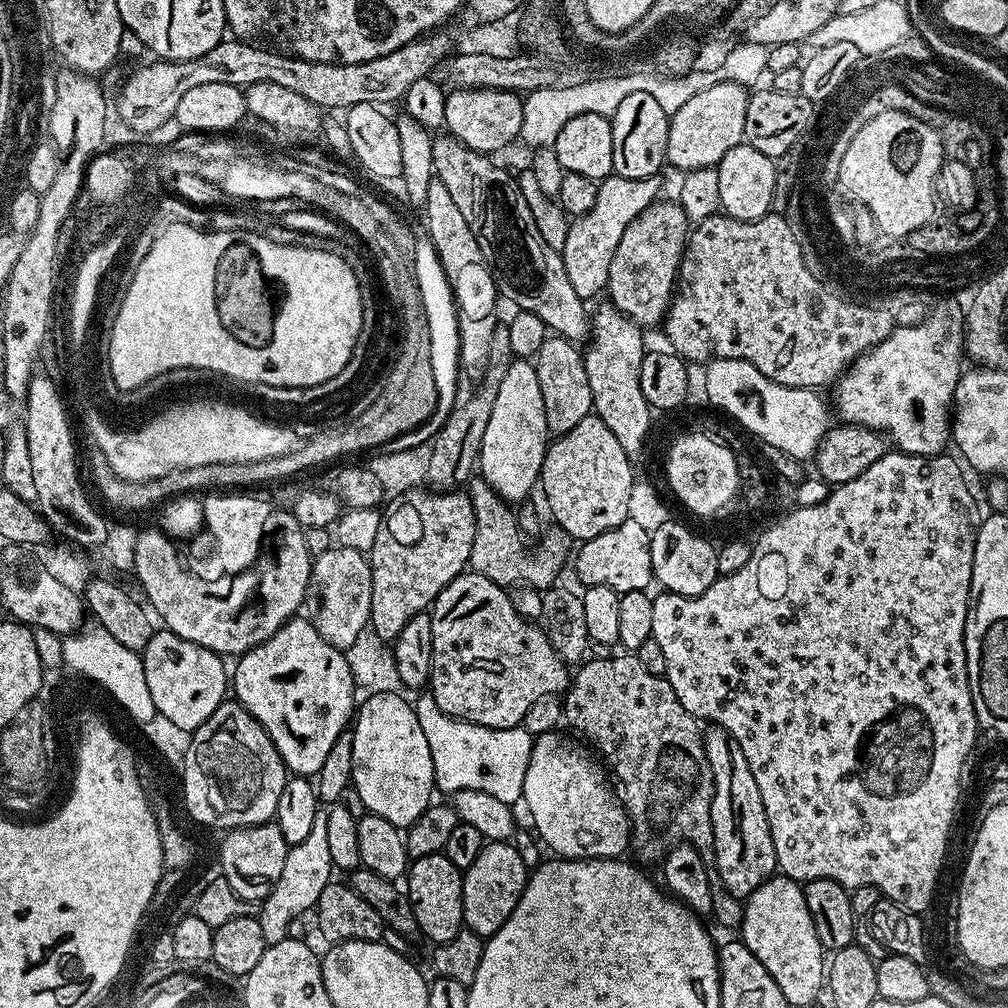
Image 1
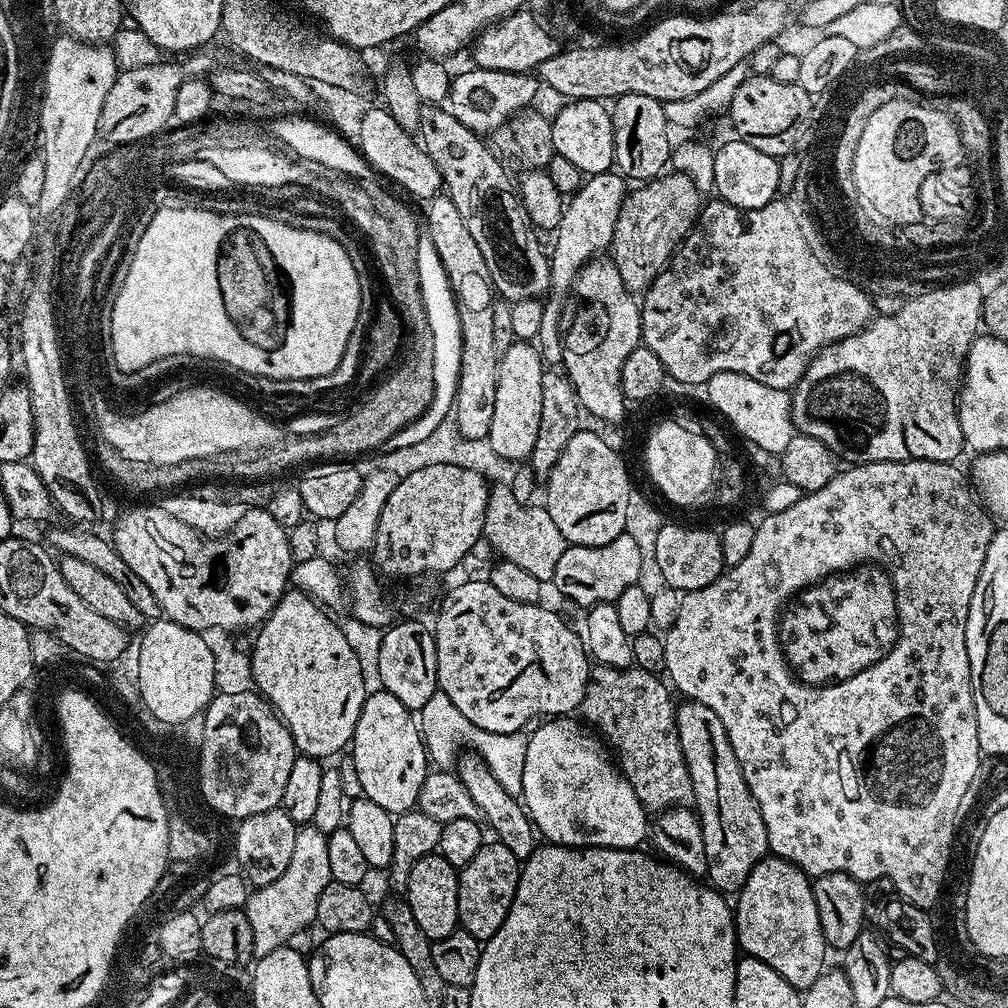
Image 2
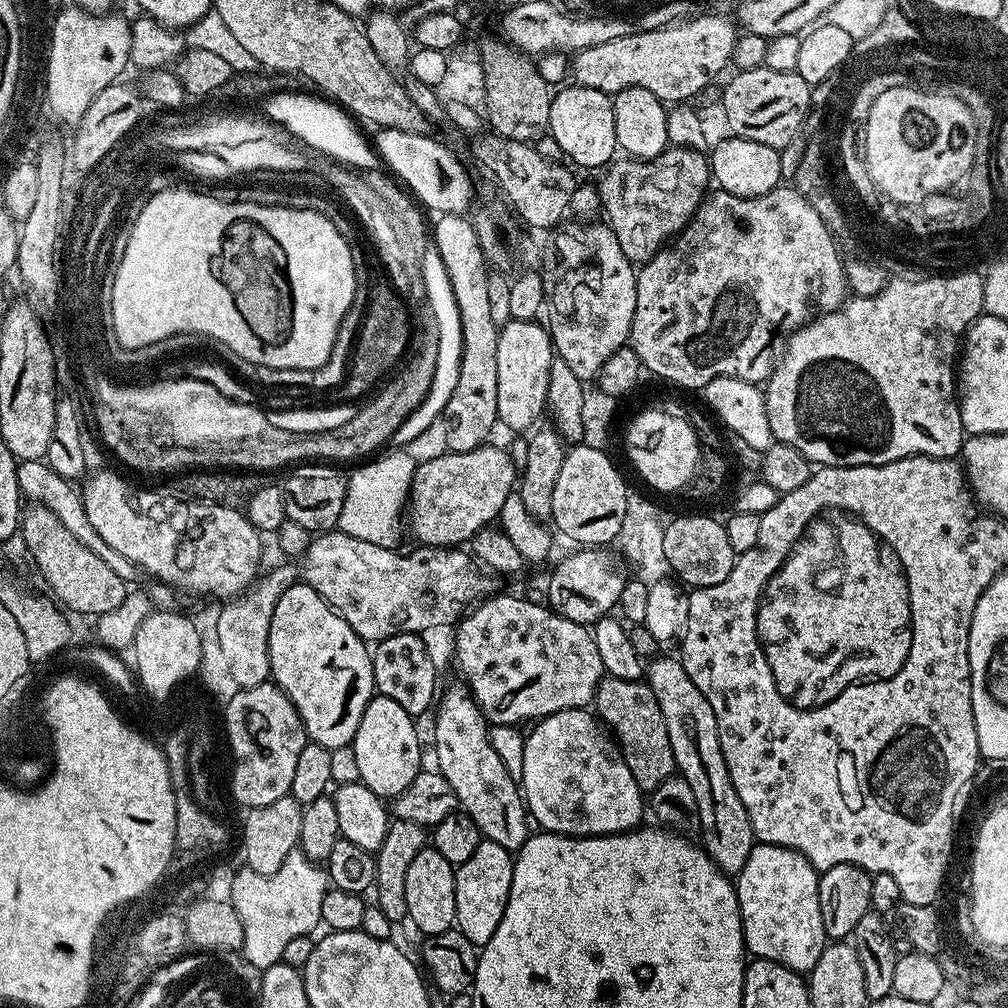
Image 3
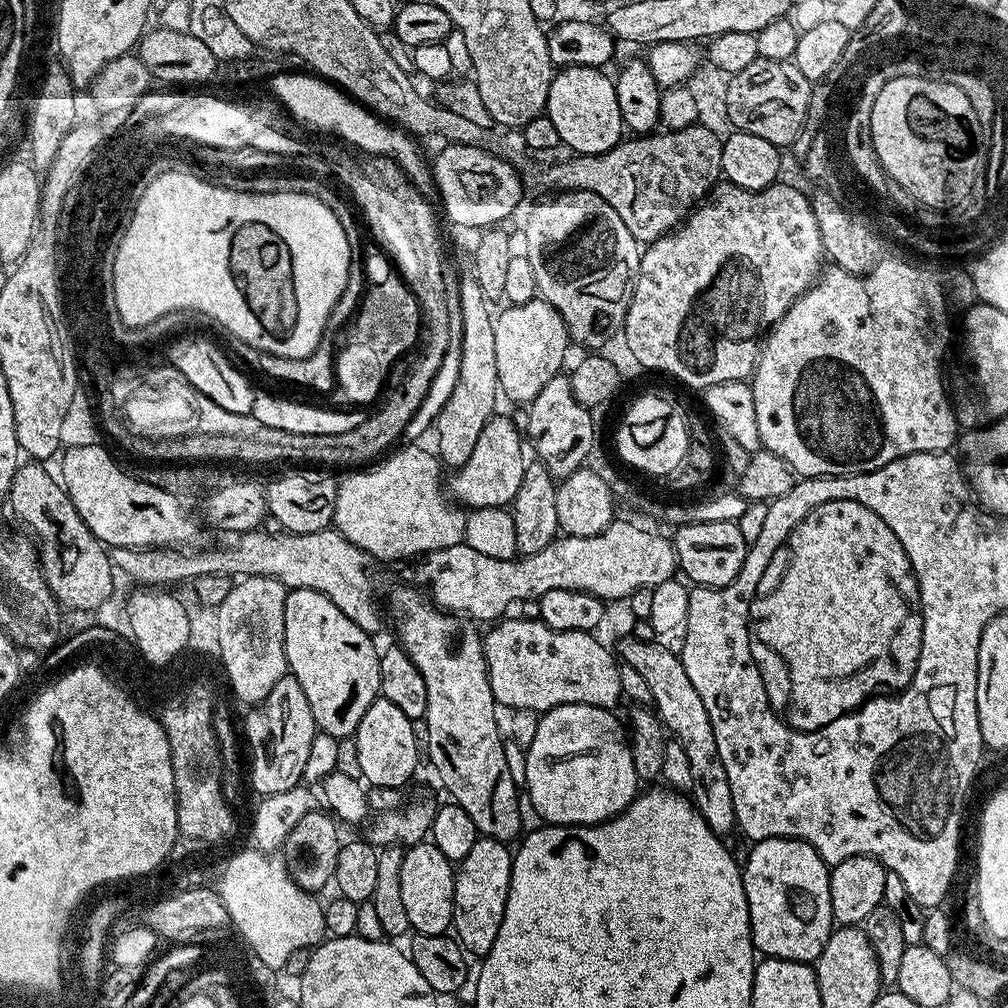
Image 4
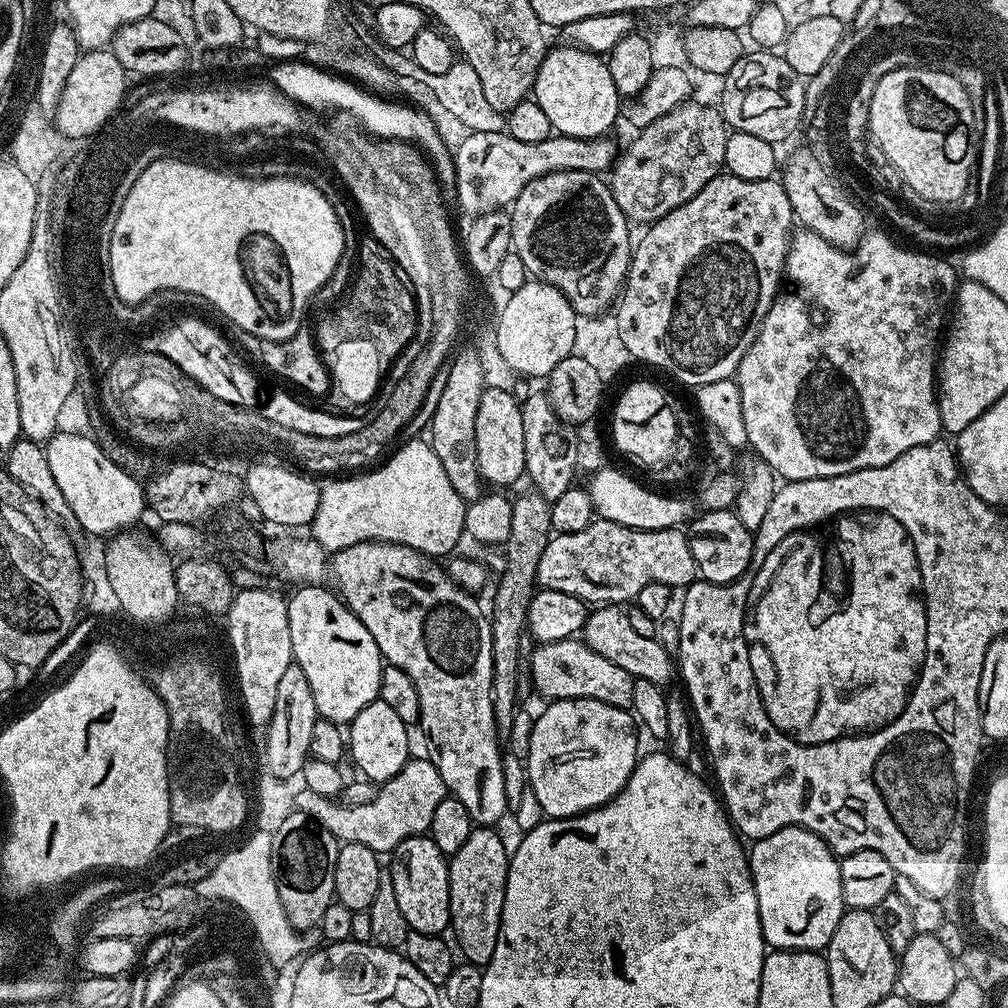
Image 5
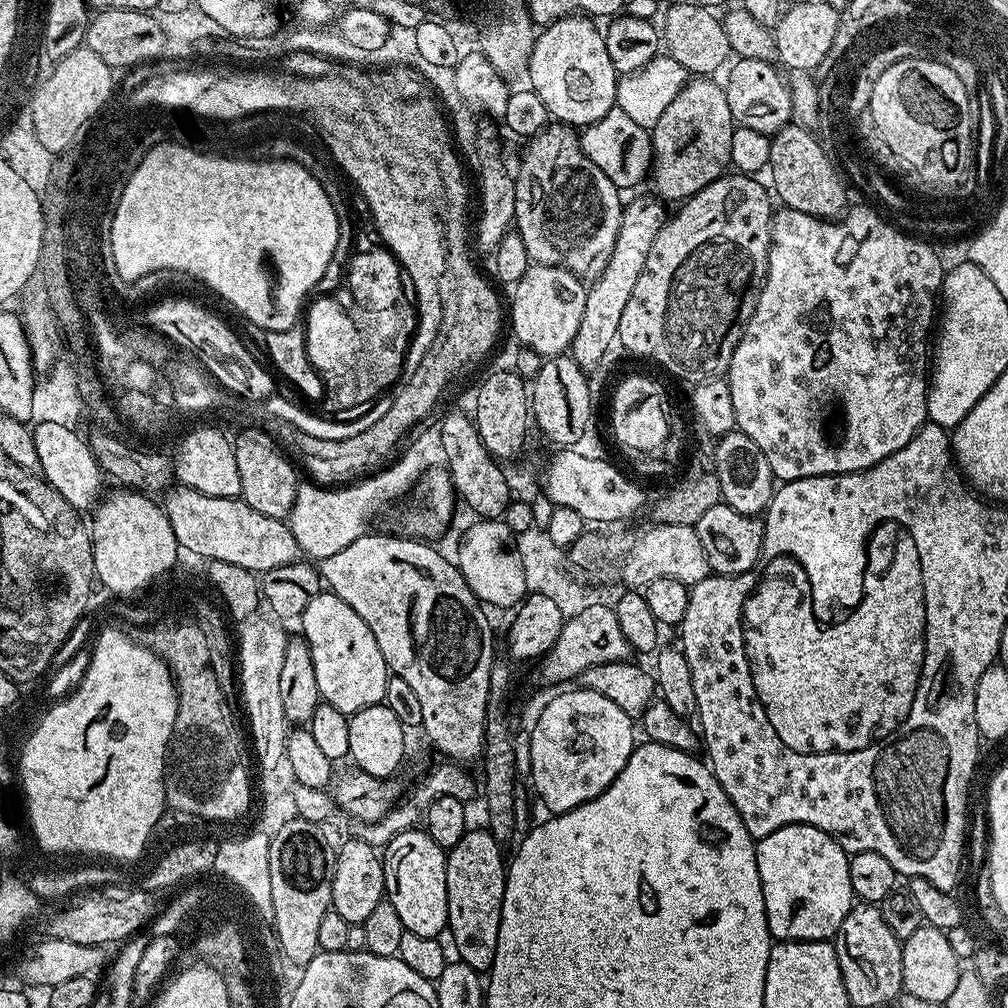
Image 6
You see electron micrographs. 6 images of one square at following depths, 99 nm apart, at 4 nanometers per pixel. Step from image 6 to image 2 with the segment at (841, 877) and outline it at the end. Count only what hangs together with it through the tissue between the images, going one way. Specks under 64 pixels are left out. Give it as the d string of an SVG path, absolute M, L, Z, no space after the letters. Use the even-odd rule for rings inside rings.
M769 855L757 862L735 897L734 919L737 945L747 955L778 970L797 990L814 986L816 979L826 971L826 945L818 922L818 906L814 906L812 880L789 860Z

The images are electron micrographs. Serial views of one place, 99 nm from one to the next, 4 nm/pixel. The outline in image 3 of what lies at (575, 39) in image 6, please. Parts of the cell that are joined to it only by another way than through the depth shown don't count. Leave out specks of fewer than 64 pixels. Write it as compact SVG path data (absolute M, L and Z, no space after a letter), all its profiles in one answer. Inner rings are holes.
M573 83L571 87L561 87L553 95L548 132L554 138L554 142L562 146L565 157L573 165L581 164L584 168L603 169L613 163L618 152L612 109L613 97L609 93L590 90L578 83Z

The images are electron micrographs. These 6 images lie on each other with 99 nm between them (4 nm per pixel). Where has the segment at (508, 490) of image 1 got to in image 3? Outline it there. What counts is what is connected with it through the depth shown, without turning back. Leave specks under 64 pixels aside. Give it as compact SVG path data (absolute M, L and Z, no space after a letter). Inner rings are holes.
M511 319L500 328L500 337L498 338L498 420L501 425L505 424L506 427L520 432L523 428L531 429L537 423L535 420L540 415L545 415L553 357L554 349L549 329L543 328L540 322Z

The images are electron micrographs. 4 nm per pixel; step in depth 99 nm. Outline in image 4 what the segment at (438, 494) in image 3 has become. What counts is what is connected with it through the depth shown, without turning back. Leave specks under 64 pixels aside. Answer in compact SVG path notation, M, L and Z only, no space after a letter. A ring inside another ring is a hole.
M492 415L486 426L482 426L482 434L478 434L478 443L470 453L470 458L466 458L464 465L451 473L449 480L447 477L446 488L451 499L459 502L465 509L503 508L511 505L512 499L518 494L518 486L522 486L526 444L522 439L521 429L516 429L515 422L508 416L500 415Z

